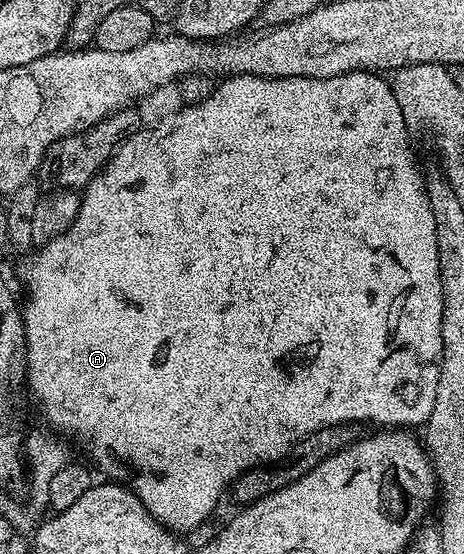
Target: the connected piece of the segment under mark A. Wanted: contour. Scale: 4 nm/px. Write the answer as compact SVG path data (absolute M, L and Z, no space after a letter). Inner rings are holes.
M360 71L360 72L358 72L358 73L342 73L342 74L341 74L341 75L337 75L337 76L336 76L336 77L326 77L326 78L325 78L325 79L313 79L313 78L312 78L312 77L258 77L258 76L257 76L257 75L249 75L249 74L248 74L248 73L237 73L237 74L234 74L234 75L227 75L227 76L224 76L224 77L223 77L223 78L222 78L222 80L220 80L220 81L223 81L223 82L221 82L221 83L220 83L220 81L219 81L219 82L218 82L218 84L216 84L216 85L215 85L215 86L214 86L214 88L213 88L213 89L212 89L212 91L211 91L211 94L210 94L210 95L209 95L209 99L205 99L205 100L204 100L204 101L202 101L202 102L201 102L201 103L197 103L197 104L196 104L196 105L184 105L184 106L183 106L183 109L182 109L182 110L181 110L181 111L177 111L177 115L169 115L169 119L165 119L165 120L164 120L164 121L162 121L162 122L161 122L161 123L157 123L157 124L156 124L156 125L152 125L152 126L150 126L150 127L143 127L143 128L140 128L140 130L139 130L139 132L137 132L137 133L133 133L133 134L131 134L131 138L130 138L130 139L129 139L129 140L128 140L128 141L125 141L125 142L123 142L123 144L122 144L122 145L120 145L120 146L119 146L119 148L118 148L118 149L116 149L116 151L115 151L115 156L114 156L114 157L112 157L112 158L111 158L111 160L110 160L110 161L108 161L108 162L107 162L107 164L106 164L106 165L104 165L104 166L103 166L103 168L102 168L102 169L100 169L100 170L99 170L99 172L98 172L98 173L96 173L96 175L95 175L95 177L94 177L94 179L92 179L92 181L90 181L90 183L89 183L89 184L87 184L87 185L86 185L86 186L85 186L85 188L84 188L84 189L83 189L83 190L82 190L82 193L81 193L81 200L80 200L80 202L79 202L79 210L78 210L78 211L77 211L77 217L76 217L76 219L75 219L75 222L74 222L74 223L73 223L73 224L71 224L71 226L69 226L69 227L68 227L68 228L67 228L67 230L65 230L65 231L64 231L64 232L63 232L63 233L62 233L62 234L61 234L61 235L57 235L57 236L56 236L56 237L55 237L55 238L53 238L53 240L51 240L51 241L47 241L47 242L46 242L46 243L44 243L44 244L43 244L43 245L40 245L40 246L38 246L38 248L36 248L36 249L35 249L35 250L34 250L34 252L32 252L32 253L31 253L31 254L30 254L30 257L29 257L29 258L31 258L31 262L29 262L29 263L28 263L28 265L27 265L27 270L25 270L25 271L24 271L24 273L23 273L23 281L24 281L24 283L25 283L25 284L27 284L27 293L28 293L28 295L29 295L29 296L31 296L31 298L29 298L29 299L28 299L28 301L27 301L27 302L25 302L25 303L24 303L24 302L22 302L22 305L21 305L21 312L22 312L22 314L23 314L23 326L24 326L24 327L25 327L25 339L26 339L26 340L27 340L27 343L26 343L26 346L25 346L25 389L26 389L26 392L27 392L27 389L28 389L28 391L29 391L29 392L31 392L31 397L32 397L32 399L33 399L33 400L35 400L35 401L36 401L36 403L37 403L37 404L39 404L39 409L40 409L40 411L41 411L41 412L43 412L43 413L44 413L44 415L45 415L45 416L47 416L47 421L48 421L48 423L47 423L47 422L46 422L46 424L47 424L47 425L48 425L48 426L50 426L50 428L51 428L51 429L52 429L52 430L55 430L55 431L61 431L61 430L59 430L59 429L64 429L64 431L65 431L65 432L67 432L67 433L68 433L68 434L67 434L67 433L65 433L65 432L63 432L63 433L64 433L64 434L66 434L66 436L67 436L67 437L68 437L68 438L71 438L71 437L76 437L76 439L77 439L77 440L79 440L79 441L80 441L80 443L81 443L81 444L83 444L83 445L84 445L84 447L85 447L85 448L87 448L87 453L88 453L88 455L89 455L89 456L91 456L91 457L92 457L92 459L93 459L93 460L95 460L95 461L96 461L96 463L97 463L97 464L99 464L99 465L100 465L100 467L101 467L101 468L103 468L103 469L104 469L104 471L105 471L105 472L107 472L107 473L108 473L108 475L109 475L109 476L111 476L111 477L108 477L108 478L111 478L111 479L115 479L115 478L118 478L118 477L115 477L115 476L117 476L117 475L118 475L118 473L119 473L119 457L120 457L120 459L121 459L121 460L123 460L123 461L124 461L124 463L125 463L125 464L127 464L127 465L128 465L128 467L129 467L129 468L131 468L131 469L132 469L132 471L133 471L133 472L135 472L135 473L139 473L139 474L137 474L137 475L136 475L136 477L135 477L135 478L133 478L133 479L132 479L132 481L129 481L129 485L130 485L130 488L132 488L132 489L134 489L134 491L135 491L135 494L136 494L136 495L137 495L137 499L141 499L141 503L142 503L142 504L143 504L143 506L145 506L145 508L146 508L146 509L147 509L147 510L148 510L148 511L149 511L149 515L153 515L153 519L157 519L157 520L158 520L158 521L159 521L159 522L161 522L161 523L162 523L162 524L163 524L163 525L164 525L164 527L166 527L166 528L167 528L167 529L171 529L171 530L173 530L173 532L175 532L175 533L177 533L177 534L180 534L180 535L187 535L187 532L189 532L189 531L190 531L190 529L195 529L195 528L197 528L197 527L198 527L198 525L203 525L203 524L205 524L205 523L206 523L206 521L207 521L207 520L209 520L209 519L210 519L210 517L211 517L211 512L213 512L213 511L214 511L214 509L215 509L215 508L217 508L217 507L218 507L218 505L219 505L219 496L221 496L221 495L222 495L222 493L223 493L223 492L225 492L225 491L226 491L226 489L227 489L227 492L228 492L228 489L229 489L229 486L230 486L230 485L231 485L231 484L232 484L232 483L234 483L234 482L235 482L235 481L236 481L236 479L237 479L237 478L239 478L239 477L240 477L240 475L242 475L242 473L246 473L246 472L247 472L247 470L249 470L249 469L258 469L258 468L260 468L260 467L270 467L270 466L272 466L272 465L274 465L274 464L276 464L276 463L278 463L278 462L280 462L280 461L282 461L282 460L283 460L283 458L284 458L284 457L286 457L286 456L287 456L287 454L288 454L288 453L290 453L290 451L291 451L291 449L292 449L292 448L293 448L293 446L295 446L295 445L296 445L296 443L298 443L298 441L300 441L300 440L301 440L301 439L305 439L305 438L306 438L306 437L308 437L308 435L310 435L310 433L316 433L316 432L317 432L317 431L321 431L321 430L322 430L322 429L324 429L324 428L325 428L325 427L329 427L329 426L330 426L330 425L346 425L346 424L348 424L348 423L360 423L360 422L359 422L359 421L368 421L368 423L369 423L369 424L371 424L371 427L415 427L415 426L411 426L411 425L419 425L419 427L423 427L423 426L426 426L426 423L427 423L427 420L428 420L428 419L429 419L429 415L430 415L430 414L431 414L431 412L432 412L432 411L433 411L433 399L434 399L434 398L435 398L435 392L436 392L436 391L437 391L437 375L438 375L438 374L439 374L439 364L440 364L440 363L441 363L441 351L442 351L442 350L443 350L443 344L442 344L442 343L441 343L441 311L442 311L442 310L443 310L443 292L442 292L442 291L441 291L441 275L440 275L440 274L439 274L439 256L438 256L438 255L437 255L437 227L433 227L433 211L432 211L432 210L431 210L431 208L430 208L430 207L429 207L429 199L428 199L428 198L427 198L427 186L426 186L426 184L425 184L425 173L424 173L424 170L422 170L422 171L421 171L421 170L419 170L419 165L418 165L418 163L417 163L417 162L415 162L415 153L414 153L414 151L413 151L413 150L411 150L411 140L413 140L413 137L412 137L412 134L411 134L411 133L410 133L410 132L409 132L409 130L408 130L408 128L407 128L407 124L406 124L406 123L405 123L405 115L401 115L401 107L400 107L400 106L399 106L399 104L398 104L398 103L397 103L397 99L396 99L396 98L395 98L395 93L394 93L394 91L393 91L393 90L392 90L392 89L391 89L391 87L390 87L390 84L388 84L388 82L387 82L387 81L386 81L386 80L384 80L384 81L382 81L382 79L381 79L381 78L379 78L379 77L382 77L382 76L380 76L380 74L379 74L379 73L378 73L378 72L375 72L375 71Z

